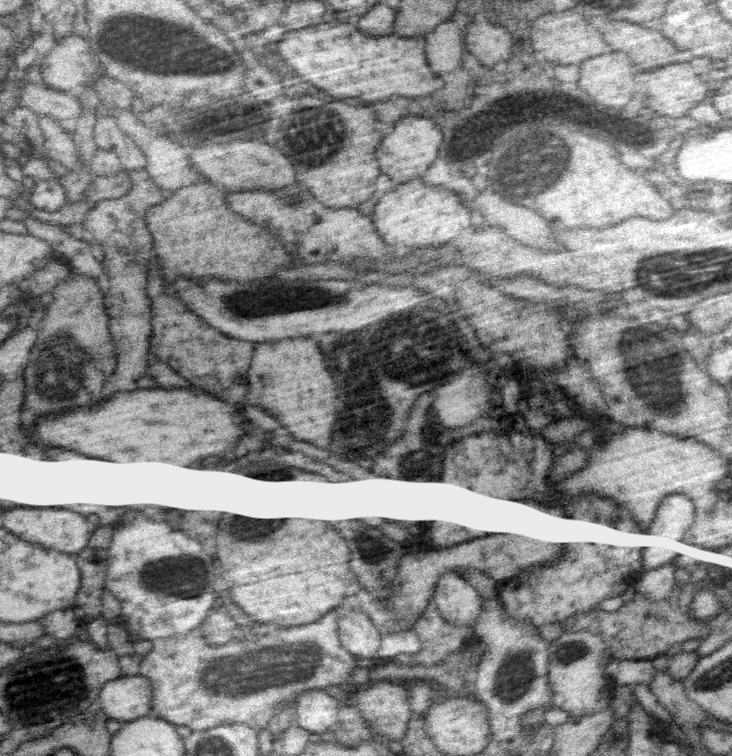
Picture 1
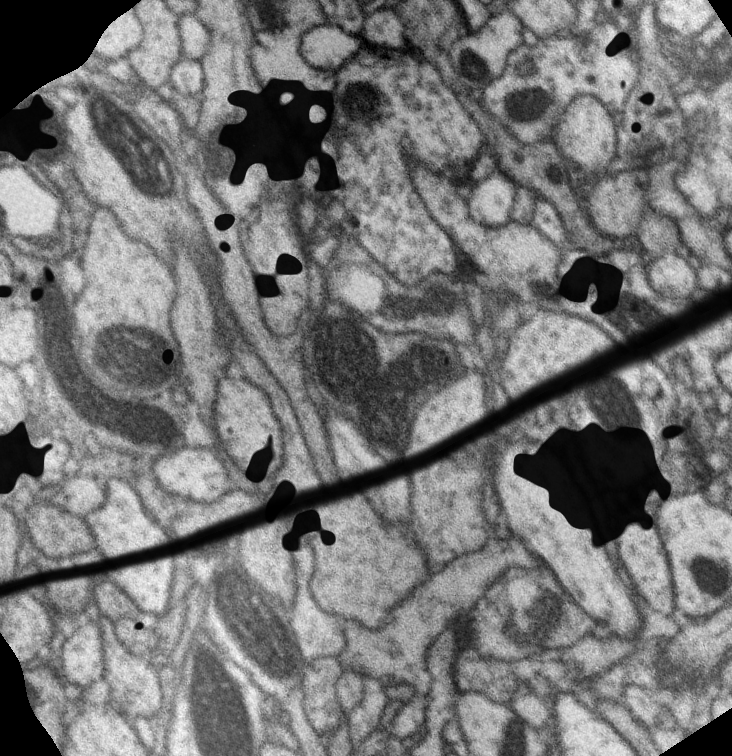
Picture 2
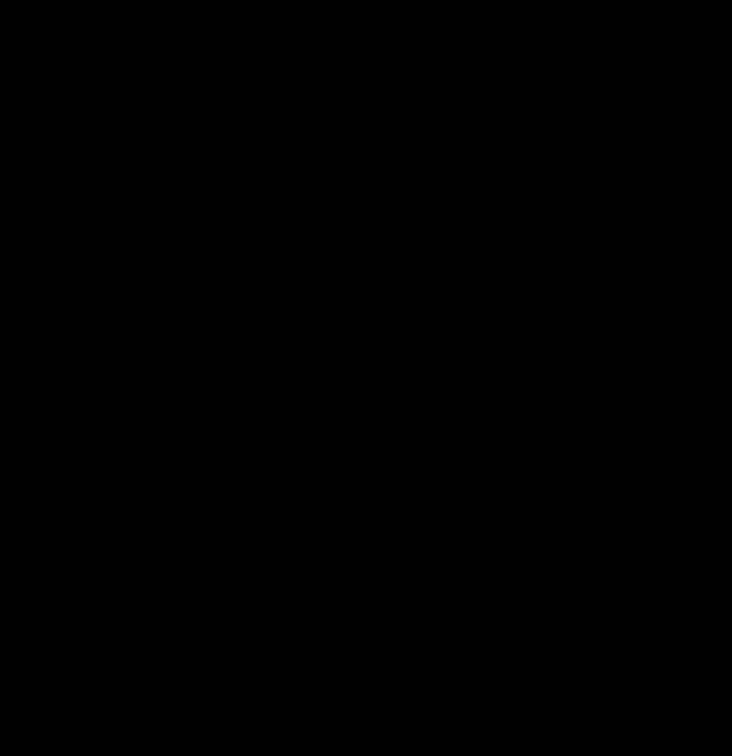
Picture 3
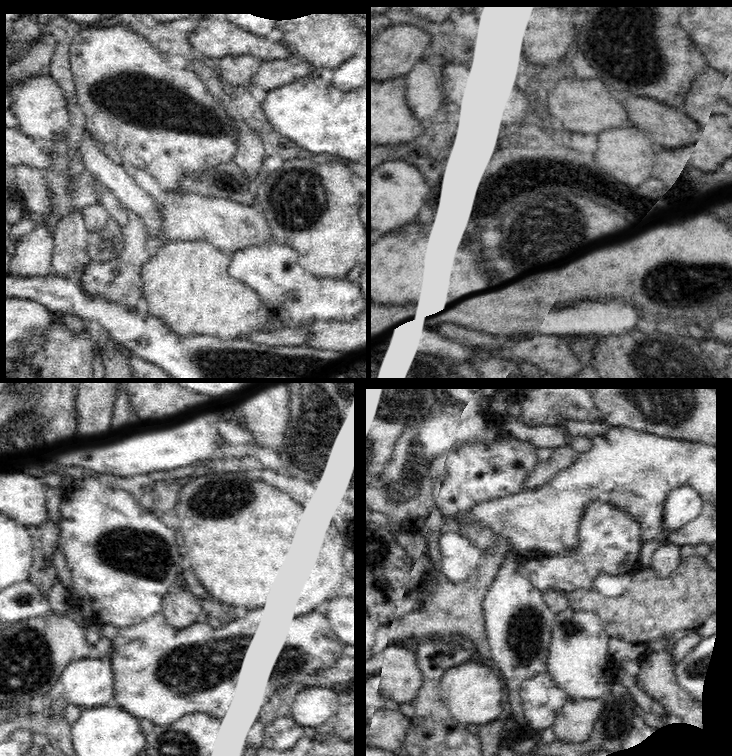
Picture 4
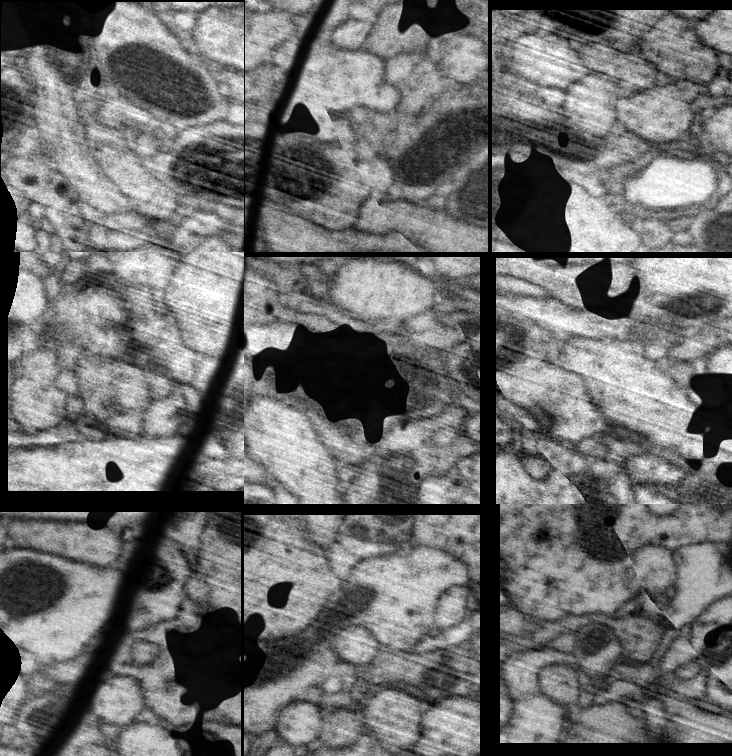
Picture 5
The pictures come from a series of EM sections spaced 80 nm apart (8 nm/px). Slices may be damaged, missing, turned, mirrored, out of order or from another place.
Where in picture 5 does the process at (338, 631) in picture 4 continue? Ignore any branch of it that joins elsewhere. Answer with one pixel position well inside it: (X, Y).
(356, 646)

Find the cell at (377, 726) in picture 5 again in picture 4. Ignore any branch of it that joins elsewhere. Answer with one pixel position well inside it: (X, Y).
(395, 671)

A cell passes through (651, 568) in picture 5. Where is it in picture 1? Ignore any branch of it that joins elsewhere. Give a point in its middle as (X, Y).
(654, 585)

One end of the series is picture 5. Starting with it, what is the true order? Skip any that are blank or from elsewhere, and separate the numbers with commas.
5, 2, 1, 4

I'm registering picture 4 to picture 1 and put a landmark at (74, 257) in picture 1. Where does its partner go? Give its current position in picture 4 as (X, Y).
(65, 325)

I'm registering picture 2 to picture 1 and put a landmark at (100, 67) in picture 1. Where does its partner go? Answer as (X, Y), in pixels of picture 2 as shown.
(266, 755)

